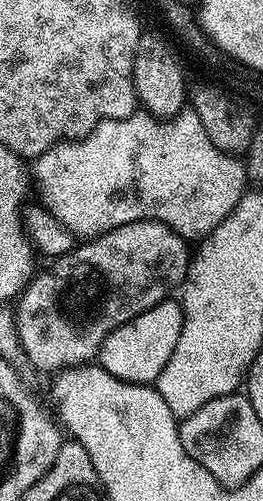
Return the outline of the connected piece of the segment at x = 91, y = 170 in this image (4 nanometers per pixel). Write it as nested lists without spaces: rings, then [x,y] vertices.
[[[188,108],[167,120],[137,112],[129,118],[97,121],[95,128],[84,137],[57,142],[39,154],[31,163],[30,174],[35,189],[36,186],[40,189],[43,209],[81,239],[95,238],[122,224],[150,221],[163,222],[185,240],[200,240],[236,207],[238,192],[245,189],[245,167],[231,160],[211,143],[198,116]]]

